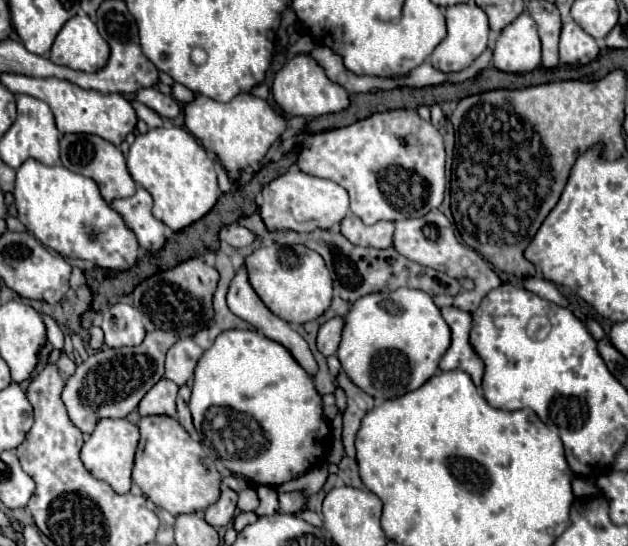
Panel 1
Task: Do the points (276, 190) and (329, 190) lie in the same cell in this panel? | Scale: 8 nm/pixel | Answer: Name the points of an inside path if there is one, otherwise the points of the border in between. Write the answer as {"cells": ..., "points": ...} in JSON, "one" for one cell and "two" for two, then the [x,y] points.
{"cells":"one","points":[[285,190],[308,203]]}

